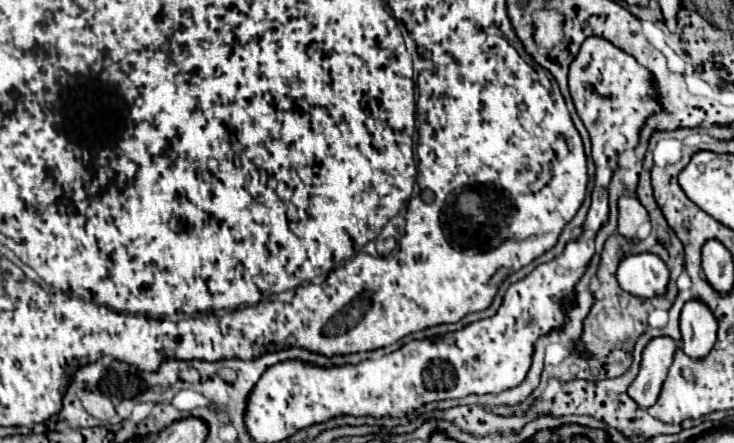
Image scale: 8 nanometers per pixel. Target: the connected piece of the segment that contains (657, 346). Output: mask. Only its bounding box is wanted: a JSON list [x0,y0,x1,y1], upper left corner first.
[629,336,677,408]

